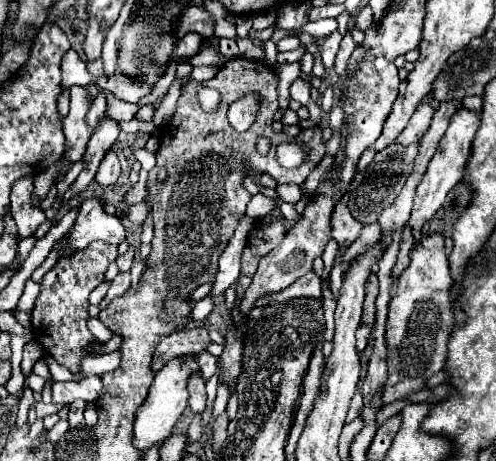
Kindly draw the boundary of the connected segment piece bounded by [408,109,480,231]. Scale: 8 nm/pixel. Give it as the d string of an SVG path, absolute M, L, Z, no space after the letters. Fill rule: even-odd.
M460 109L450 119L450 125L448 125L442 141L440 141L440 145L438 145L424 177L422 177L422 181L416 187L414 207L412 207L412 215L410 215L410 221L408 221L412 231L422 231L424 223L428 223L438 213L442 203L446 201L448 191L462 179L462 171L464 171L464 165L470 157L470 145L472 145L472 139L474 139L474 133L476 133L478 125L480 125L480 113L472 113L468 109Z

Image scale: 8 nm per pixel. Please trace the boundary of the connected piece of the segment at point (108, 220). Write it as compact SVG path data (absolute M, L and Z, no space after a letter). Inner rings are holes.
M90 197L80 205L78 219L70 231L66 247L60 251L60 257L64 257L64 253L72 253L74 249L84 249L96 239L114 245L126 239L126 229L122 223L114 215L106 213L104 207L106 203L102 197Z

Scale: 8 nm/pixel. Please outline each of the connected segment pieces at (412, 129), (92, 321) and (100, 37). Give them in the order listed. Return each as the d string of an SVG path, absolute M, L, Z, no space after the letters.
M422 103L422 105L414 111L410 123L408 123L406 129L400 133L400 137L396 139L396 143L402 143L402 145L418 143L418 141L424 137L424 133L428 131L432 117L434 117L434 107L428 105L428 103Z
M90 317L88 319L88 329L92 331L92 335L98 339L98 341L108 341L112 337L112 331L98 319L98 317Z
M88 29L86 41L84 41L84 53L88 55L88 59L100 57L102 43L104 43L104 33L100 29Z

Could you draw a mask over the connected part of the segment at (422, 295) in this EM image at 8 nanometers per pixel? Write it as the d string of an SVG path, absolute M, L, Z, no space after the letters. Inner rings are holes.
M432 233L424 237L412 251L412 261L408 269L398 277L394 297L388 307L386 321L386 363L388 363L388 381L382 391L382 403L394 403L406 399L412 393L420 391L426 381L444 369L448 353L448 335L452 329L452 307L448 289L452 285L448 257L444 253L444 237Z

